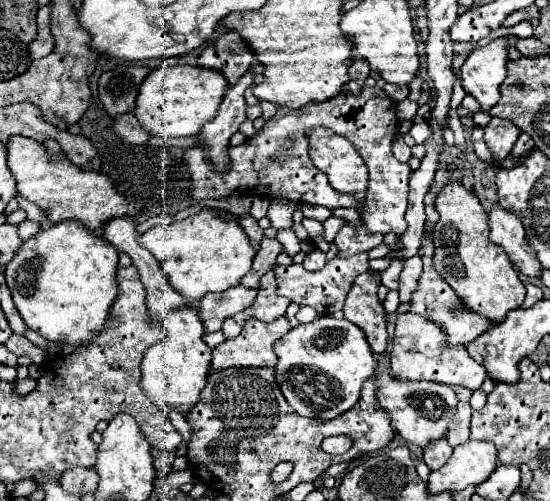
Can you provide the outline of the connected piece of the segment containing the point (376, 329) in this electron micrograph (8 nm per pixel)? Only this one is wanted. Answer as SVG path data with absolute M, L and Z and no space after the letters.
M367 272L361 274L345 300L343 314L349 322L357 324L375 354L387 352L387 322L385 322L385 308L377 296L377 282Z

